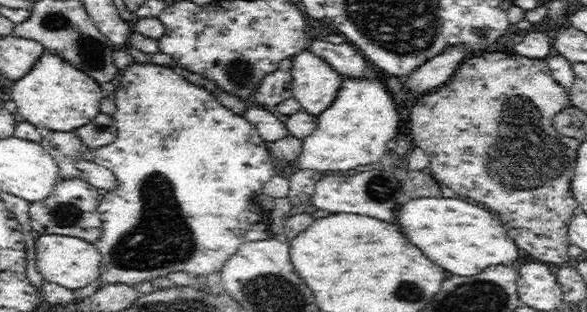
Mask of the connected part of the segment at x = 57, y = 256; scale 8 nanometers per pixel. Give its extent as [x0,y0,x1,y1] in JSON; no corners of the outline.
[36,235,102,290]

